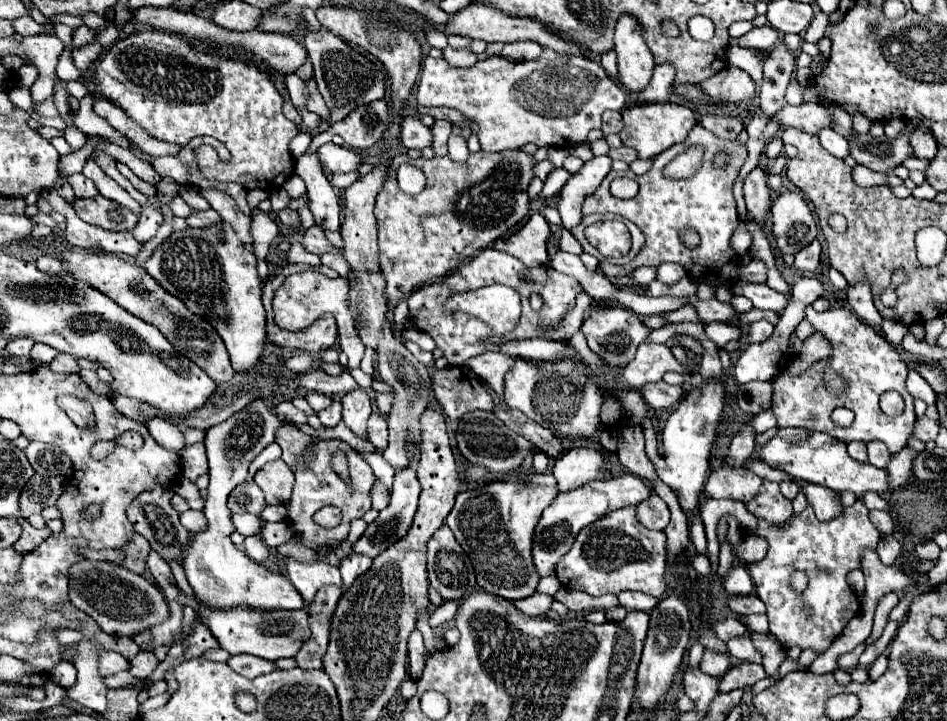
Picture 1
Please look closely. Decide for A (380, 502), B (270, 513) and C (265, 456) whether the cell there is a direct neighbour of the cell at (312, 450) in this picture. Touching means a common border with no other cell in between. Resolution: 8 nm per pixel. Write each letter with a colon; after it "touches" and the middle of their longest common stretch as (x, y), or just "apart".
A: touches (370, 494)
B: touches (287, 511)
C: touches (279, 447)

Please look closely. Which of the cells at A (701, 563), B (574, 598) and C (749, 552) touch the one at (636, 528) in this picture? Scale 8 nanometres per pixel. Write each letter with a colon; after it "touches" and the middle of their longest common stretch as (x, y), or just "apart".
A: apart
B: touches (588, 593)
C: apart

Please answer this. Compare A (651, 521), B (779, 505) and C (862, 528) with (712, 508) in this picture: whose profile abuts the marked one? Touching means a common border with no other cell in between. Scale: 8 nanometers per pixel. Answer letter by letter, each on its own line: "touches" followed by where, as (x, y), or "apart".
A: apart
B: touches (749, 510)
C: touches (755, 526)

